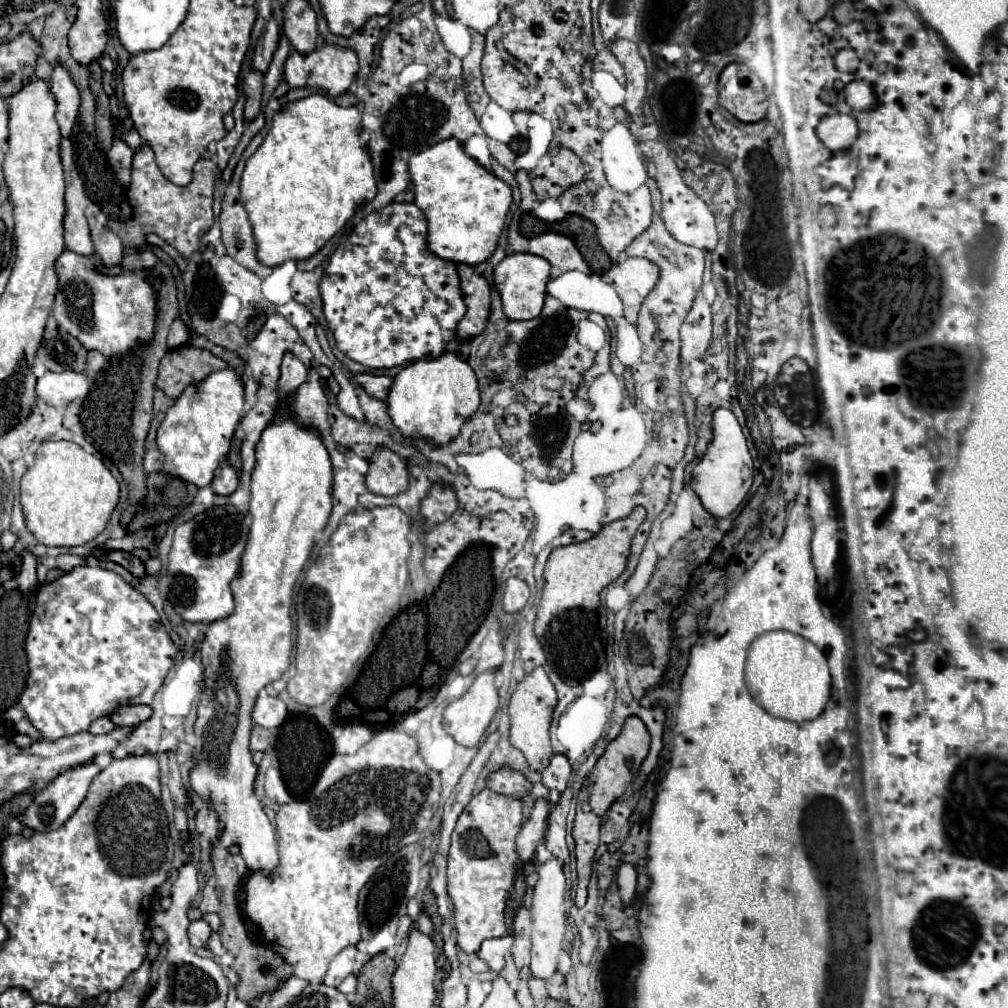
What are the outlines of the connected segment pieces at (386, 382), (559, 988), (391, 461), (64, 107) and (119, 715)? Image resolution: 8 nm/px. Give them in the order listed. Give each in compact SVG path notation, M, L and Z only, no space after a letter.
M356 374L354 376L356 382L374 398L378 400L386 400L390 386L392 386L392 378L390 376L382 376L382 374Z
M555 972L552 978L547 980L547 991L551 998L560 998L564 992L564 976L560 972Z
M378 446L368 460L366 486L380 496L396 496L408 488L408 464L388 446Z
M58 60L54 64L54 74L52 74L52 94L58 100L58 112L56 112L56 120L60 124L62 136L68 136L74 120L78 116L78 108L80 108L80 92L76 88L76 84L72 82L72 76L68 72L68 68Z
M120 706L116 712L110 714L110 720L116 726L134 728L134 726L146 722L150 716L152 716L152 708L150 706Z

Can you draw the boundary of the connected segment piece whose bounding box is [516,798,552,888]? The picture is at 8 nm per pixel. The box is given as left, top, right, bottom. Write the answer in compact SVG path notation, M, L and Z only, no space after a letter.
M538 798L532 806L532 814L528 818L528 822L522 826L520 834L516 836L516 850L520 854L520 862L524 862L524 874L526 874L526 882L530 888L536 886L536 870L532 866L532 856L536 852L536 846L544 840L544 832L546 832L546 820L550 814L552 804L544 798Z

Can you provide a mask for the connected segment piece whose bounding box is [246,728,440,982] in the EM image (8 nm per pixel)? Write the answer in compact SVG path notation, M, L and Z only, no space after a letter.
M380 730L374 734L374 738L364 744L356 754L336 754L332 756L332 760L326 764L326 768L322 770L322 776L314 788L314 794L308 800L296 800L290 804L284 804L278 812L276 812L276 828L278 828L278 854L280 854L280 872L276 878L266 878L262 872L252 872L248 882L246 882L246 914L248 918L252 918L256 924L262 926L264 932L264 940L266 946L274 952L278 952L292 968L294 968L294 976L306 980L306 982L314 982L314 980L322 980L324 972L328 970L328 964L332 962L332 958L344 950L346 946L354 946L360 942L360 920L358 920L358 892L362 890L362 886L368 882L368 878L376 872L376 868L382 864L382 860L386 858L386 854L394 854L396 850L418 842L422 838L422 832L430 826L430 820L438 808L440 802L440 776L430 770L426 766L426 762L420 756L418 750L418 742L398 730Z

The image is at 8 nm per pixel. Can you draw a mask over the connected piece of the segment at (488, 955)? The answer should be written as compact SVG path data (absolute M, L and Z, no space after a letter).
M514 936L484 940L482 948L478 950L478 956L490 966L490 970L500 972L506 966L506 958L510 956L512 944L514 944Z

